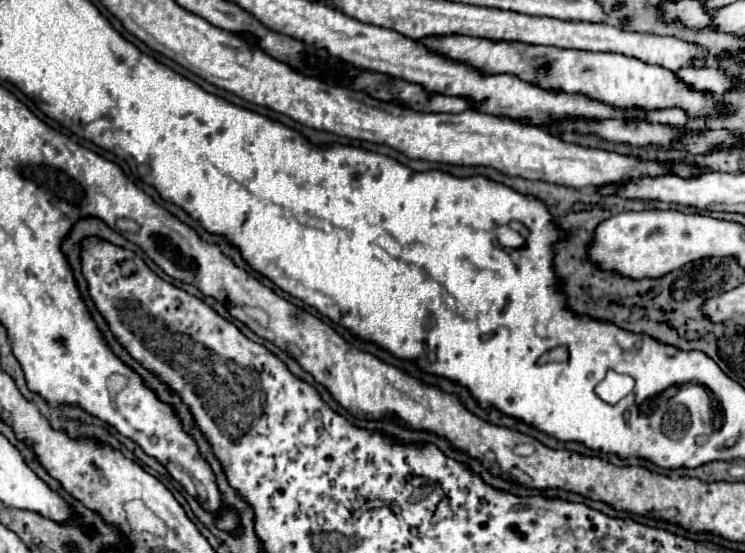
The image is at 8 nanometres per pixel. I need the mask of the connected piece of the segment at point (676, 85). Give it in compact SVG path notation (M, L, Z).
M445 35L423 39L429 49L445 53L455 61L465 61L483 73L513 73L523 81L537 83L545 89L561 89L565 93L583 93L591 99L615 105L619 109L643 107L643 109L663 109L681 107L691 117L701 117L717 109L715 97L709 93L697 93L677 81L675 73L659 65L647 65L635 57L625 57L617 53L589 53L577 49L557 49L543 45L525 45L515 41L489 41L465 35Z

